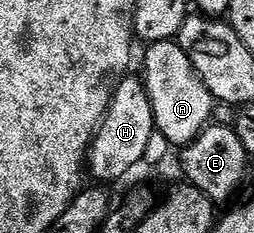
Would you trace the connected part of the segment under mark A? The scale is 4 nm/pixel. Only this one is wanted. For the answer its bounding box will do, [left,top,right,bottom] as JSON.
[140,39,215,149]

